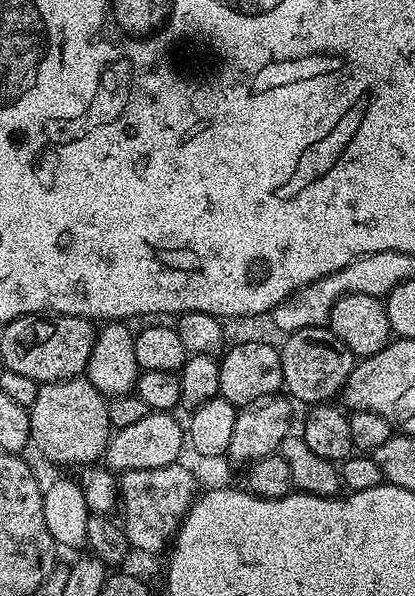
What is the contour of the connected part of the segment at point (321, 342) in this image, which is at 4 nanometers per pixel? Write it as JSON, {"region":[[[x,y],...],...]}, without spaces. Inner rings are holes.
{"region":[[[331,327],[287,333],[279,350],[284,388],[293,401],[301,400],[304,406],[311,406],[331,401],[343,393],[344,383],[348,381],[348,375],[354,367],[354,357],[351,350],[333,334]]]}

